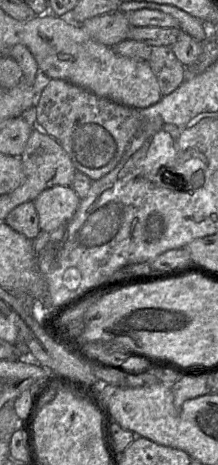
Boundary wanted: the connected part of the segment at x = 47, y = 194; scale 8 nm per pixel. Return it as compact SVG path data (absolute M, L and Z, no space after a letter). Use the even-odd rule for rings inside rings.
M56 185L45 189L34 200L42 232L52 232L69 221L81 199L70 186Z

